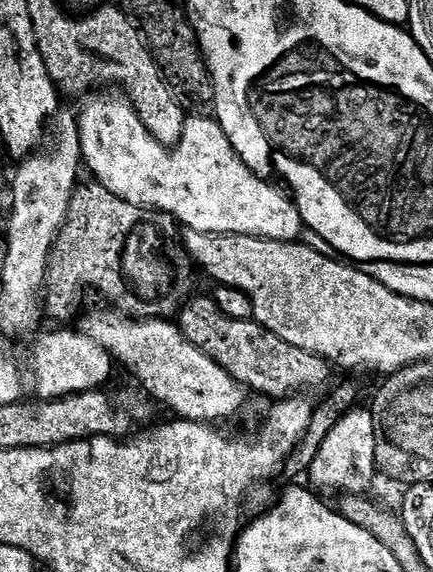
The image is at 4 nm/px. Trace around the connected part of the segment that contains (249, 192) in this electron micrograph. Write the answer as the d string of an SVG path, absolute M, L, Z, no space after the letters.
M103 89L88 94L84 98L85 103L81 109L81 113L78 113L77 115L82 160L84 161L86 168L89 167L92 172L90 174L98 180L105 189L109 189L113 195L117 195L121 200L132 203L132 205L137 205L139 208L163 211L167 214L171 214L184 228L195 233L244 234L247 237L265 238L269 241L298 242L300 240L301 235L299 235L299 232L304 232L305 226L303 223L303 216L299 214L299 206L295 204L290 196L285 197L277 188L271 186L271 183L268 180L265 180L252 172L248 165L240 159L239 155L237 155L236 149L231 142L229 142L229 137L225 135L224 129L220 127L218 121L213 117L207 115L188 116L186 125L182 131L182 138L176 146L170 149L168 146L161 144L161 142L148 131L148 128L145 127L144 121L141 119L138 111L135 109L135 105L132 104L129 97L113 89L110 89L111 91L105 90L106 89Z

